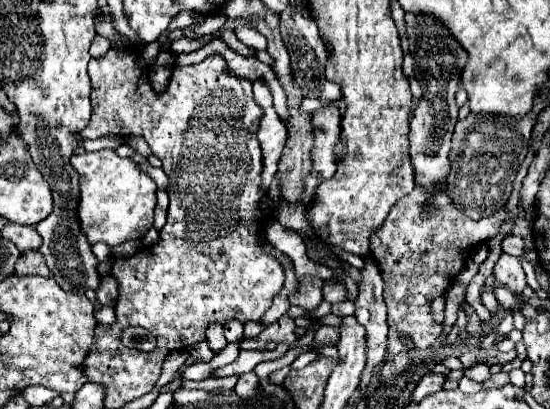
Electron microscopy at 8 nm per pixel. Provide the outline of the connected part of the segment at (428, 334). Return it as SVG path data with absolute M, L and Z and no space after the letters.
M414 187L414 191L406 197L402 197L390 211L390 215L386 217L384 225L374 233L372 237L372 255L376 257L376 261L380 263L380 271L382 271L382 279L384 279L384 301L388 307L388 352L389 354L398 354L402 351L408 351L400 339L398 333L414 333L414 343L416 347L430 347L442 333L442 327L438 323L434 323L432 315L430 315L430 307L428 303L438 297L444 295L446 287L456 279L458 271L462 269L462 265L468 261L468 257L472 255L472 251L476 249L476 245L480 241L488 241L496 235L500 223L508 217L504 209L500 209L498 213L484 217L480 221L472 221L468 215L464 215L462 211L458 211L452 201L448 199L448 193L442 191L438 195L432 197L432 201L440 207L440 211L436 215L426 215L422 205L428 201L428 197L424 195L424 191L420 191L420 187Z

